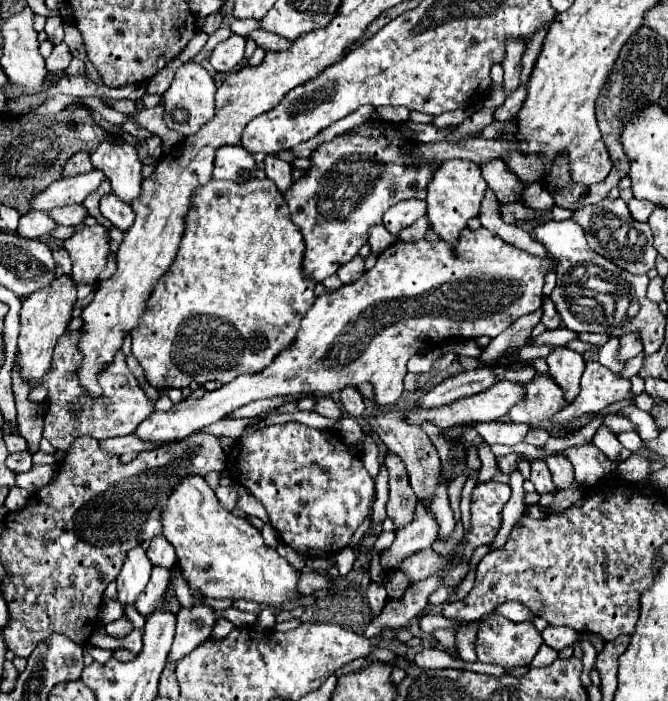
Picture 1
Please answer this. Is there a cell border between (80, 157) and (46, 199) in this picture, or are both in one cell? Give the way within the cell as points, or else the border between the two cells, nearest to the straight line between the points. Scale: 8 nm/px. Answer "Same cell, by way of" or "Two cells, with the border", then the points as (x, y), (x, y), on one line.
Two cells, with the border (62, 177), (70, 178), (73, 176), (78, 176), (79, 174), (84, 174), (85, 172), (90, 172), (94, 169)

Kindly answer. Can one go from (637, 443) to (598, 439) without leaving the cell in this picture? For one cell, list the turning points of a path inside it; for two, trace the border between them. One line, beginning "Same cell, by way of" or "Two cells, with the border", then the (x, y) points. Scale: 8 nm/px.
Two cells, with the border (617, 435), (617, 440), (619, 440), (619, 442), (632, 453)

